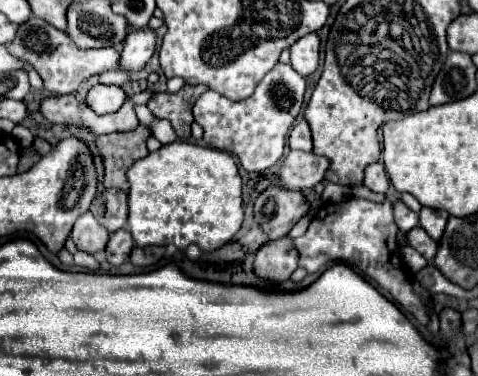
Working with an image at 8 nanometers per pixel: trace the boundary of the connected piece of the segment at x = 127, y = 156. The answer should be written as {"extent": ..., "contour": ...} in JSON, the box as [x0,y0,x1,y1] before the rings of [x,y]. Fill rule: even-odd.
{"extent":[95,124,149,192],"contour":[[[139,124],[135,130],[105,134],[95,140],[105,166],[105,178],[103,178],[105,188],[119,188],[123,192],[129,192],[125,172],[133,162],[147,156],[145,146],[147,138],[149,138],[149,126]]]}

